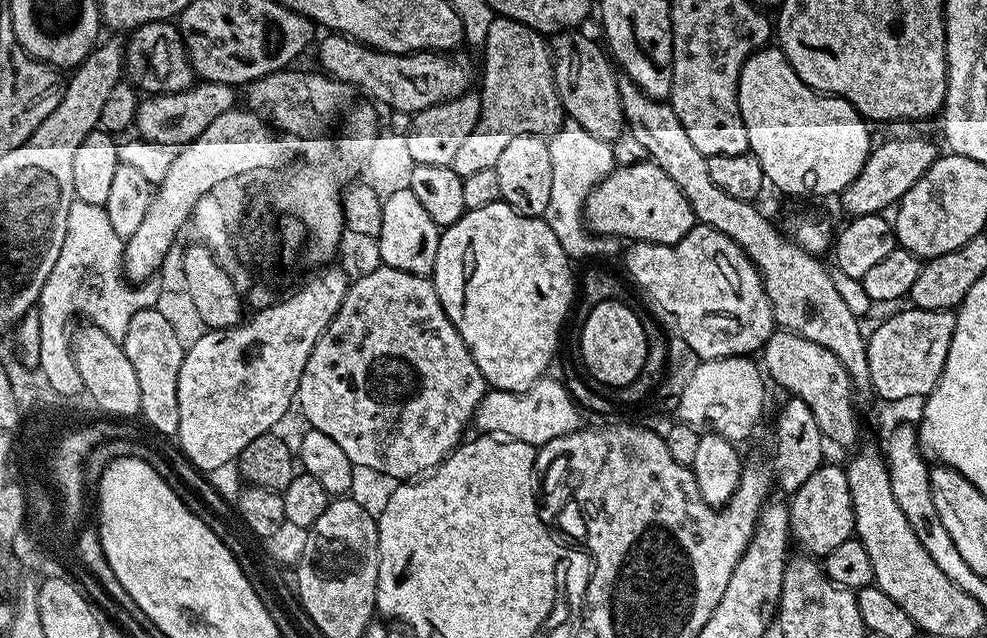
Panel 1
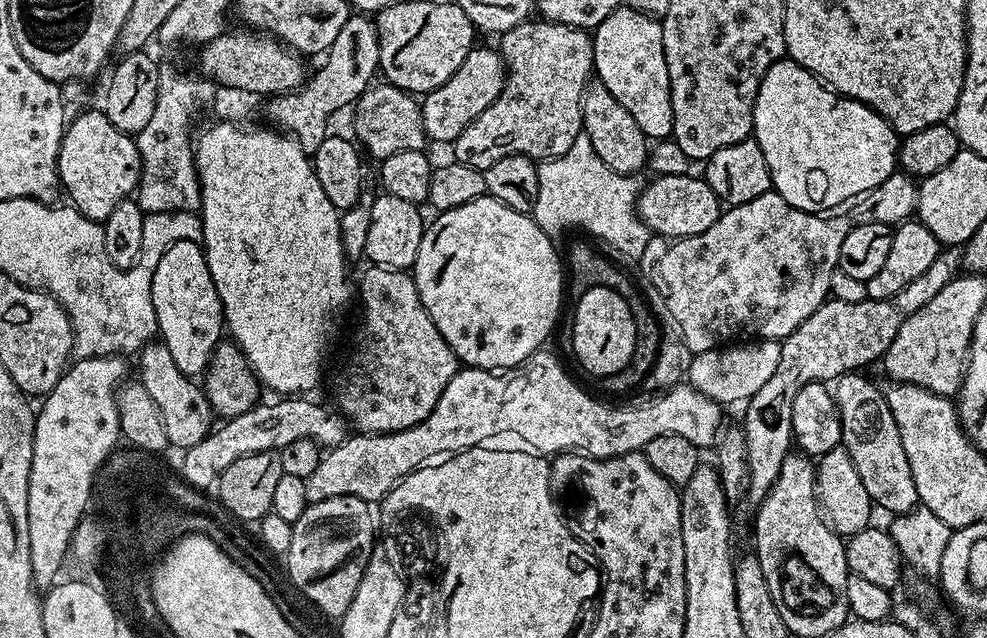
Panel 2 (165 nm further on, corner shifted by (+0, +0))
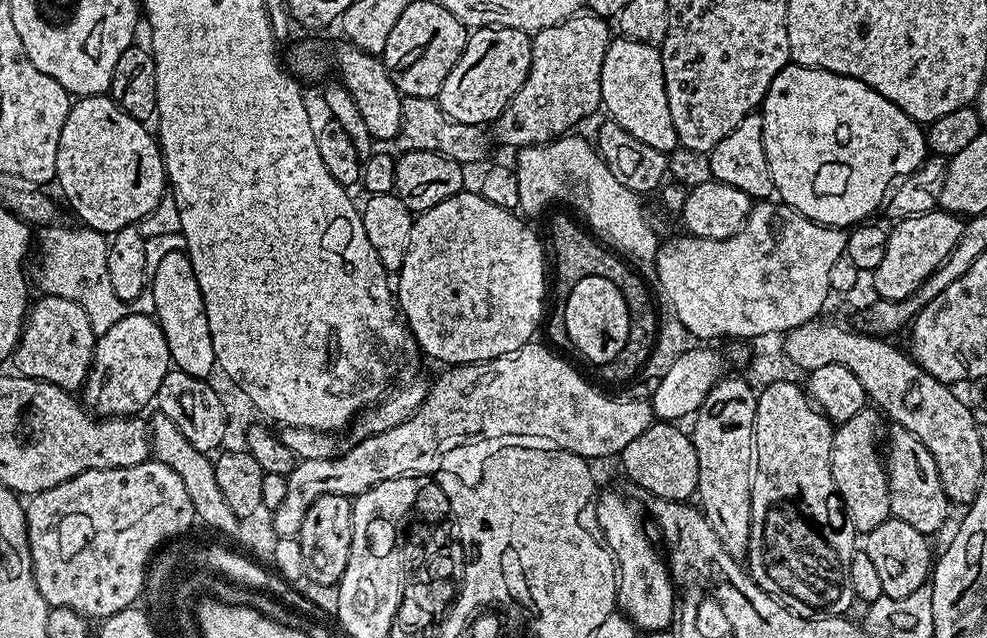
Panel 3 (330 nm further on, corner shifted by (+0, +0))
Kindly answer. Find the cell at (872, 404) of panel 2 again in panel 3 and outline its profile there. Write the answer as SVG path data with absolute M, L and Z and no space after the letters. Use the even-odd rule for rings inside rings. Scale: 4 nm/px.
M893 423L892 437L886 448L886 471L888 474L888 497L890 498L890 516L893 520L901 520L923 536L931 537L948 520L950 501L942 490L942 482L938 478L938 468L934 466L934 458L930 458L930 450L898 423Z

